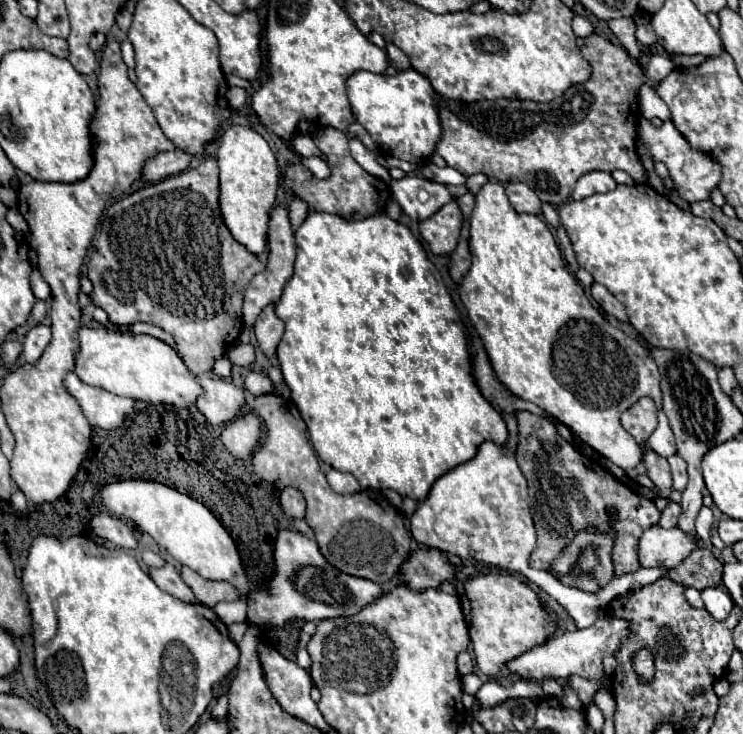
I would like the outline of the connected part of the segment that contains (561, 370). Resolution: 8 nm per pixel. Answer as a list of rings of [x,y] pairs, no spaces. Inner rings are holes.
[[[489,181],[475,195],[475,199],[477,203],[471,215],[469,243],[473,263],[461,281],[459,295],[469,311],[471,325],[475,327],[483,343],[483,349],[499,383],[503,383],[513,395],[539,405],[557,421],[565,423],[575,433],[575,437],[579,437],[583,443],[587,443],[625,471],[635,469],[647,449],[655,451],[661,457],[675,455],[675,437],[661,409],[659,371],[651,353],[641,343],[627,337],[619,327],[611,325],[601,315],[601,311],[591,305],[575,275],[567,271],[555,237],[539,215],[517,213],[509,203],[503,185],[497,181]],[[643,395],[651,397],[659,407],[659,427],[641,445],[623,431],[619,423],[619,411],[631,407],[633,397]]]

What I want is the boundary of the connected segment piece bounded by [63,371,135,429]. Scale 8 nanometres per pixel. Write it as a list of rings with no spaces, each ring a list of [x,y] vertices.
[[[73,371],[65,375],[63,385],[67,393],[77,399],[83,415],[93,427],[101,427],[101,429],[119,427],[123,419],[133,411],[133,405],[135,405],[133,399],[119,397],[101,387],[81,383],[81,379]]]

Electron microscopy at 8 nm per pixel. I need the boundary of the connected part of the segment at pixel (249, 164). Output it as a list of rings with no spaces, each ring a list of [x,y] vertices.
[[[229,125],[219,143],[217,153],[219,179],[221,179],[221,213],[231,235],[243,243],[251,253],[259,255],[267,249],[267,223],[269,213],[275,207],[279,187],[279,167],[269,143],[253,129],[245,125]]]

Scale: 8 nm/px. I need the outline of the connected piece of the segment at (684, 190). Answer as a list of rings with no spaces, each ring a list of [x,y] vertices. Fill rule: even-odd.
[[[641,119],[639,121],[639,139],[645,143],[653,163],[661,161],[667,165],[669,175],[671,175],[681,199],[685,199],[689,203],[703,201],[703,199],[709,199],[713,189],[717,189],[717,185],[721,181],[721,165],[713,159],[713,155],[693,149],[689,145],[689,141],[675,129],[675,125],[671,121],[665,121],[661,127],[653,127],[649,119]]]

